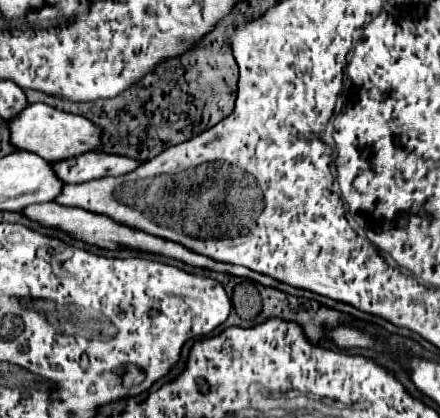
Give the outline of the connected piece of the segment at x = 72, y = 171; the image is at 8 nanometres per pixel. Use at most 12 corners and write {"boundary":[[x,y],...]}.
{"boundary":[[85,153],[57,161],[65,183],[87,183],[135,171],[141,161]]}

